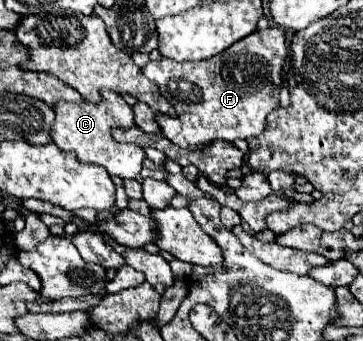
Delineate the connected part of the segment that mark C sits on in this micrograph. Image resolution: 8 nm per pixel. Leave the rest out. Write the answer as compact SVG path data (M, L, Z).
M101 90L101 102L57 102L55 110L55 122L49 130L51 140L61 150L75 150L77 158L87 164L99 164L103 166L111 176L119 178L137 178L145 160L145 152L139 146L133 144L121 144L111 136L113 128L131 128L133 122L133 110L131 106L113 90Z

